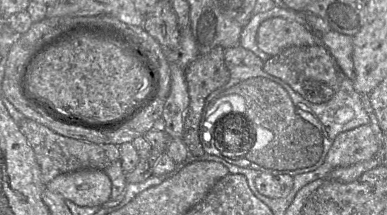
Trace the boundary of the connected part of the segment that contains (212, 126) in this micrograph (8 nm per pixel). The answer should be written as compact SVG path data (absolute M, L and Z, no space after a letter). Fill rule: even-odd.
M241 64L230 69L229 81L208 97L201 120L202 146L205 153L223 158L230 164L260 172L295 177L319 168L338 134L367 124L370 125L370 118L363 108L361 94L354 89L353 82L349 78L343 79L339 90L328 102L313 104L283 80L266 73L262 67ZM234 115L242 117L243 120L234 118ZM230 121L237 121L242 128L226 125ZM228 128L238 132L234 140L237 141L236 144L222 138L222 131Z

